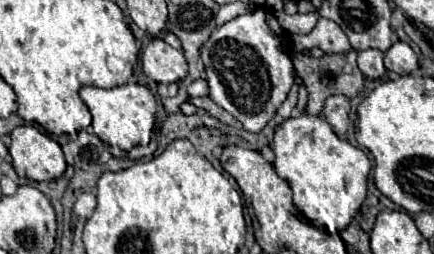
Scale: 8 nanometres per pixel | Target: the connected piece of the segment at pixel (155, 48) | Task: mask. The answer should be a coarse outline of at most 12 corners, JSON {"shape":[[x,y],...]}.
{"shape":[[154,38],[142,70],[158,84],[186,78],[180,50]]}

